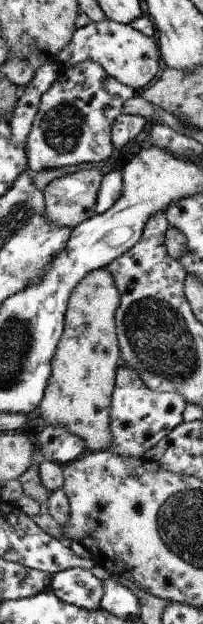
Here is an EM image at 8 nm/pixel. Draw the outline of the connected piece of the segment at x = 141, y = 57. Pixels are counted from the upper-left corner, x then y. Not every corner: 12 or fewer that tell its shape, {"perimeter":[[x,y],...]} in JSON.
{"perimeter":[[108,18],[77,29],[60,66],[96,62],[138,92],[156,77],[154,39]]}

